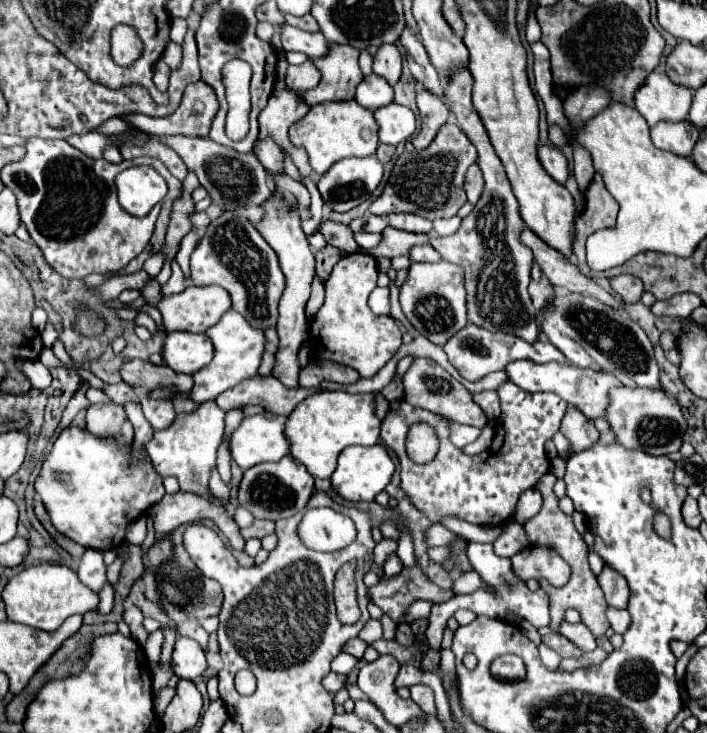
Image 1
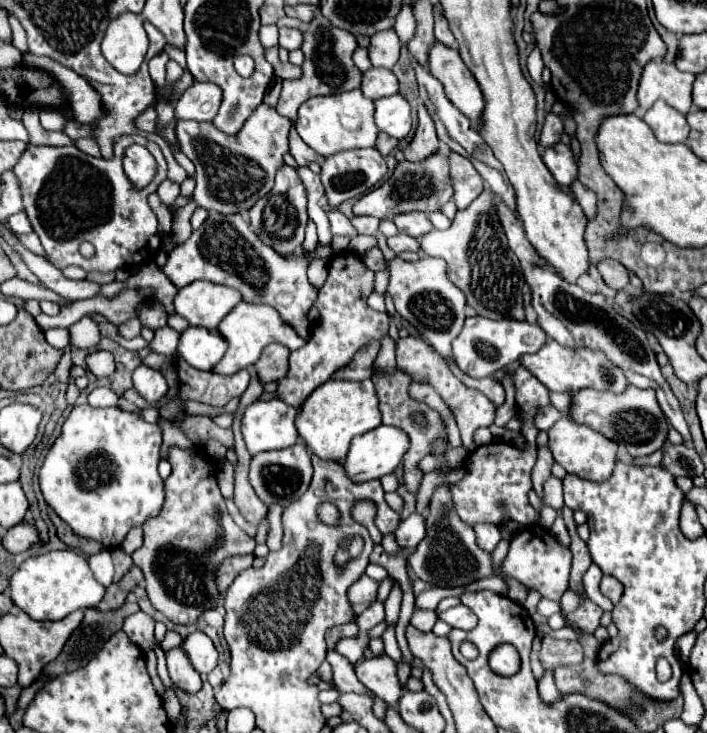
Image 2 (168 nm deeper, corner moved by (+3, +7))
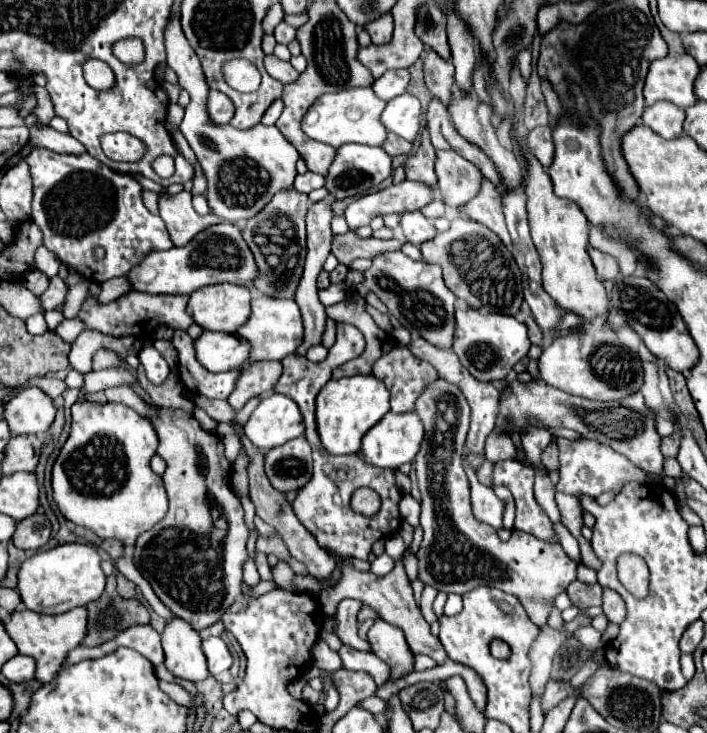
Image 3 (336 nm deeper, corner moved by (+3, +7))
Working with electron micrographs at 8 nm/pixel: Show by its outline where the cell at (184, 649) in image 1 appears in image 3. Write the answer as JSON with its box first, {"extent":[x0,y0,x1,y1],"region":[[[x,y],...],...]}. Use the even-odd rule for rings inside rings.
{"extent":[202,637,234,675],"region":[[[220,637],[204,639],[202,647],[204,647],[204,655],[208,659],[208,669],[212,675],[218,675],[218,673],[228,671],[232,667],[232,663],[234,663],[232,653],[228,651],[226,643]]]}

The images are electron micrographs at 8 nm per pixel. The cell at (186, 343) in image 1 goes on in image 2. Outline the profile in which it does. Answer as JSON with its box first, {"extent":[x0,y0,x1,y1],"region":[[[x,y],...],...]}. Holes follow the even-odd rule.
{"extent":[178,327,226,369],"region":[[[188,327],[180,333],[178,357],[196,369],[212,369],[212,365],[222,359],[226,349],[226,341],[216,329],[210,331],[202,327]]]}

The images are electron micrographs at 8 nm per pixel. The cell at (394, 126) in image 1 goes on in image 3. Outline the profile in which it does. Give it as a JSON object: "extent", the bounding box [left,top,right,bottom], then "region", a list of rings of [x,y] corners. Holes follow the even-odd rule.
{"extent":[382,93,422,141],"region":[[[404,93],[392,101],[388,101],[384,113],[382,113],[382,123],[388,131],[414,141],[414,137],[420,131],[420,115],[422,115],[422,105],[420,101],[410,95]]]}

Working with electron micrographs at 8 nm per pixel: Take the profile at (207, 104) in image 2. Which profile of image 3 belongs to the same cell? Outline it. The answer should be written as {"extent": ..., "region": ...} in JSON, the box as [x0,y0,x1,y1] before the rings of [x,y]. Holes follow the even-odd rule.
{"extent":[208,91,234,125],"region":[[[210,91],[208,113],[214,123],[220,123],[220,125],[230,123],[230,119],[234,117],[234,103],[230,103],[230,99],[220,91]]]}

